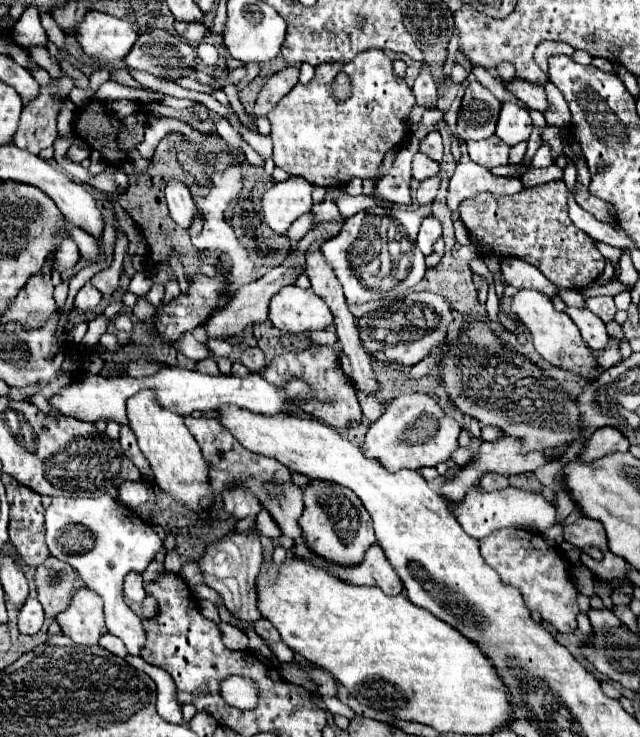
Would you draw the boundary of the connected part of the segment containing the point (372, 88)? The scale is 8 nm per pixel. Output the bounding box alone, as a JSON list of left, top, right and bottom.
[267,51,413,187]

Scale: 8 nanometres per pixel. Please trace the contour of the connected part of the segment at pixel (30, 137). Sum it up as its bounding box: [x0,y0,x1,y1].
[13,73,73,153]

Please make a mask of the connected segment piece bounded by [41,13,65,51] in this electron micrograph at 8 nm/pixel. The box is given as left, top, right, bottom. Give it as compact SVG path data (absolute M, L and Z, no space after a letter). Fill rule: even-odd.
M43 13L41 15L41 23L43 23L43 29L45 29L45 33L47 33L47 37L59 47L59 51L63 51L65 47L63 47L63 41L65 41L65 35L63 35L63 31L61 31L61 27L53 21L53 17L51 17L51 13Z

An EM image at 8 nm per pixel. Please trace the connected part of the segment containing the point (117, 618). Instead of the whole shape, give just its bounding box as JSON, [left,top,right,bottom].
[45,493,163,655]

